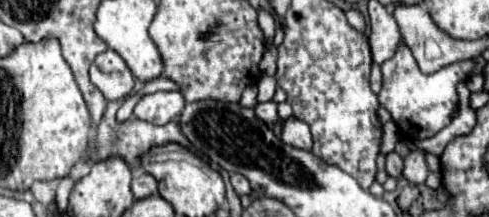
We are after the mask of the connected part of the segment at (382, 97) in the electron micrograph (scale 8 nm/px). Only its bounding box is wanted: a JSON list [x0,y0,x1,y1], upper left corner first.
[379,43,473,139]

